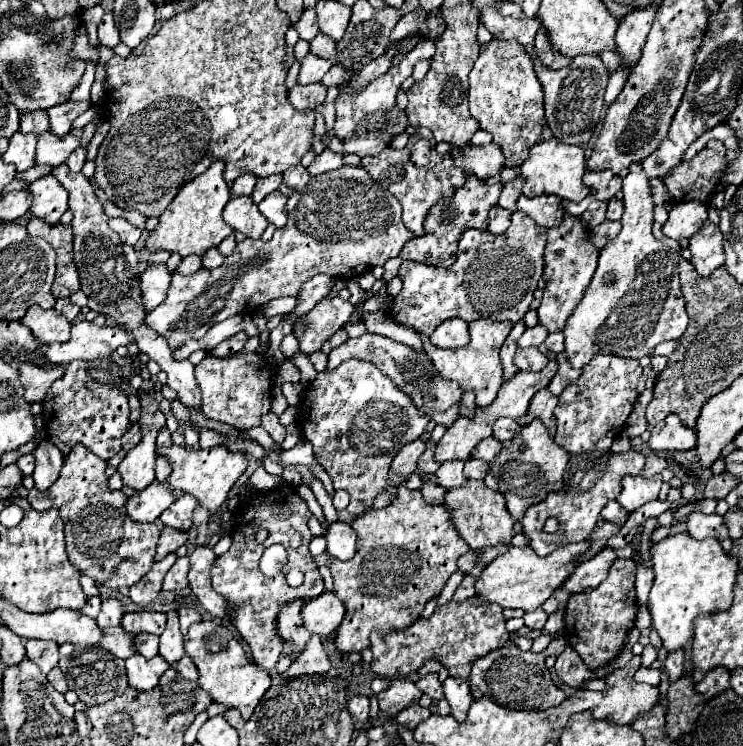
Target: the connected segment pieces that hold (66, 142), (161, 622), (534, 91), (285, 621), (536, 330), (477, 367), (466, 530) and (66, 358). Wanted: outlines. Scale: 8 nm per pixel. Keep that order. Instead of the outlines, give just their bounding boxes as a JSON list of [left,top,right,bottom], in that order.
[[37,132,81,166],[121,612,167,636],[469,40,551,166],[279,600,311,652],[517,326,547,348],[423,320,513,406],[443,480,515,550],[41,322,129,364]]

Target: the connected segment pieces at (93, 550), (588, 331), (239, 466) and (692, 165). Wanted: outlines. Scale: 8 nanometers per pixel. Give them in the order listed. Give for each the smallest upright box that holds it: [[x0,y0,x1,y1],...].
[[27,444,159,590],[565,162,689,368],[157,446,247,514],[665,140,727,202]]

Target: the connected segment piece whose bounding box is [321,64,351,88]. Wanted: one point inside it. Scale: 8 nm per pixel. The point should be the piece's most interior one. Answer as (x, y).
(336, 76)

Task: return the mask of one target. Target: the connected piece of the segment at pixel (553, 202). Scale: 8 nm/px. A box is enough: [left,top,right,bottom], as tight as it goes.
[517,196,567,228]

